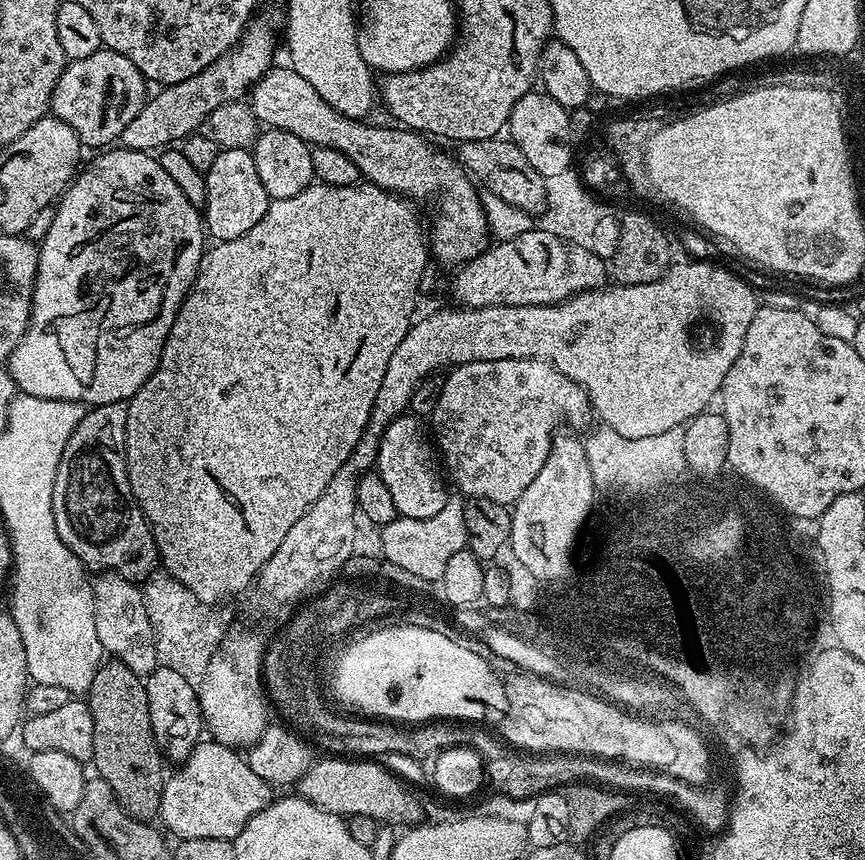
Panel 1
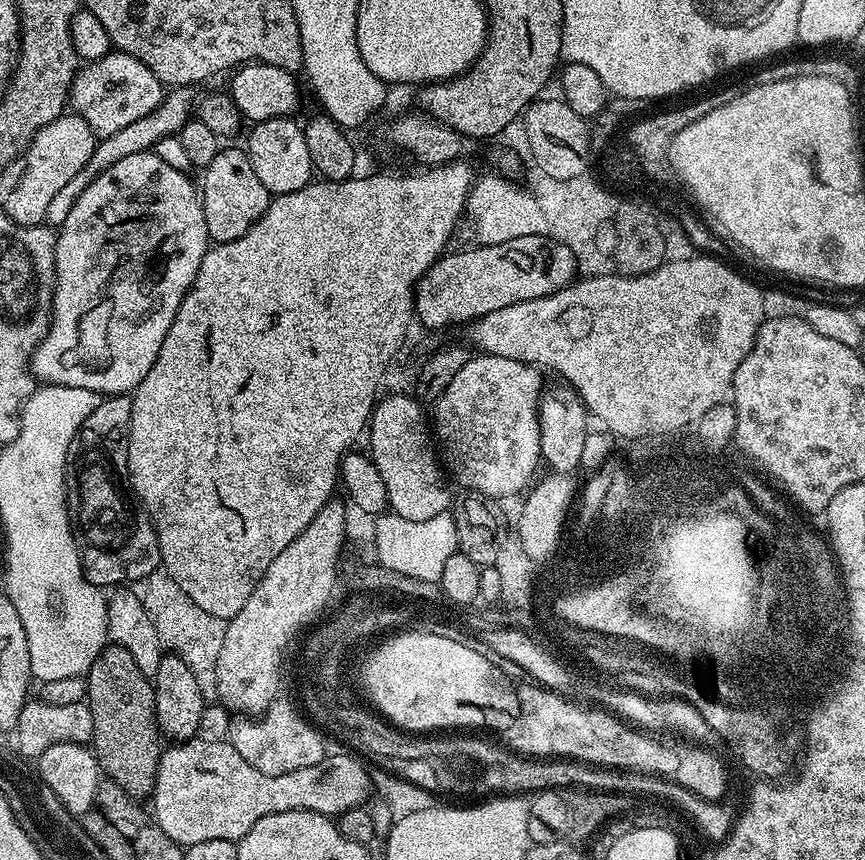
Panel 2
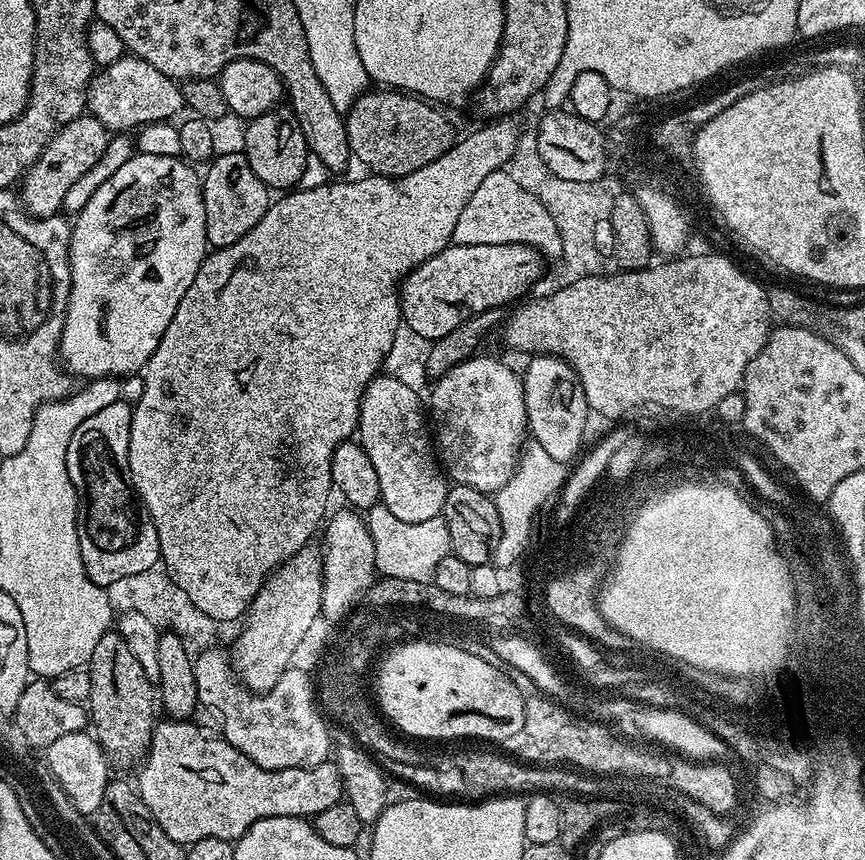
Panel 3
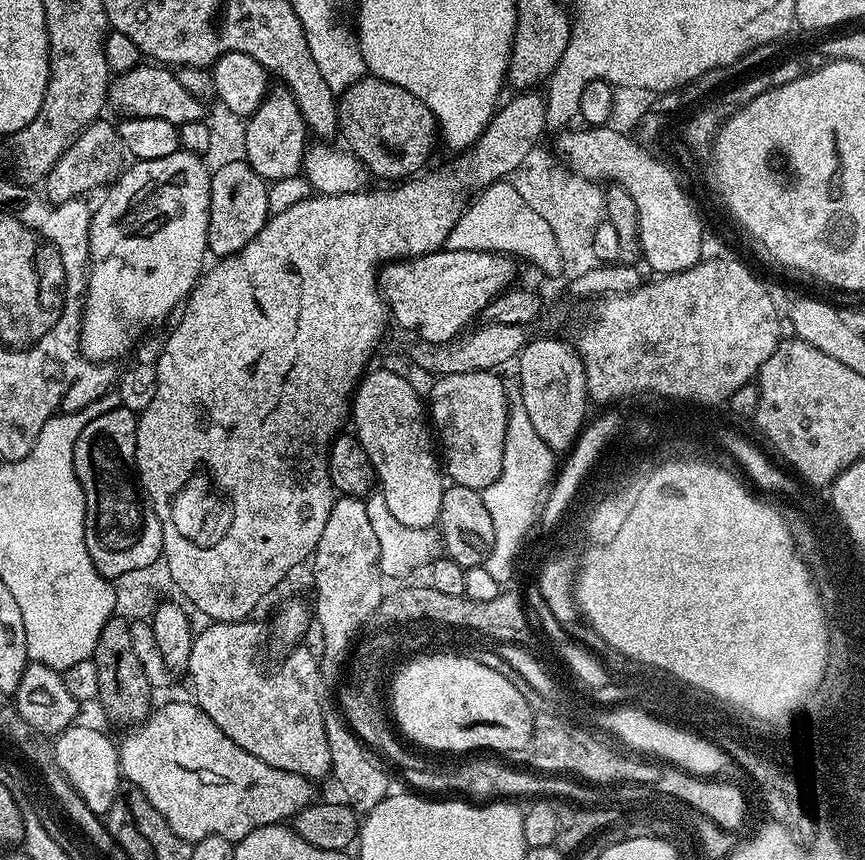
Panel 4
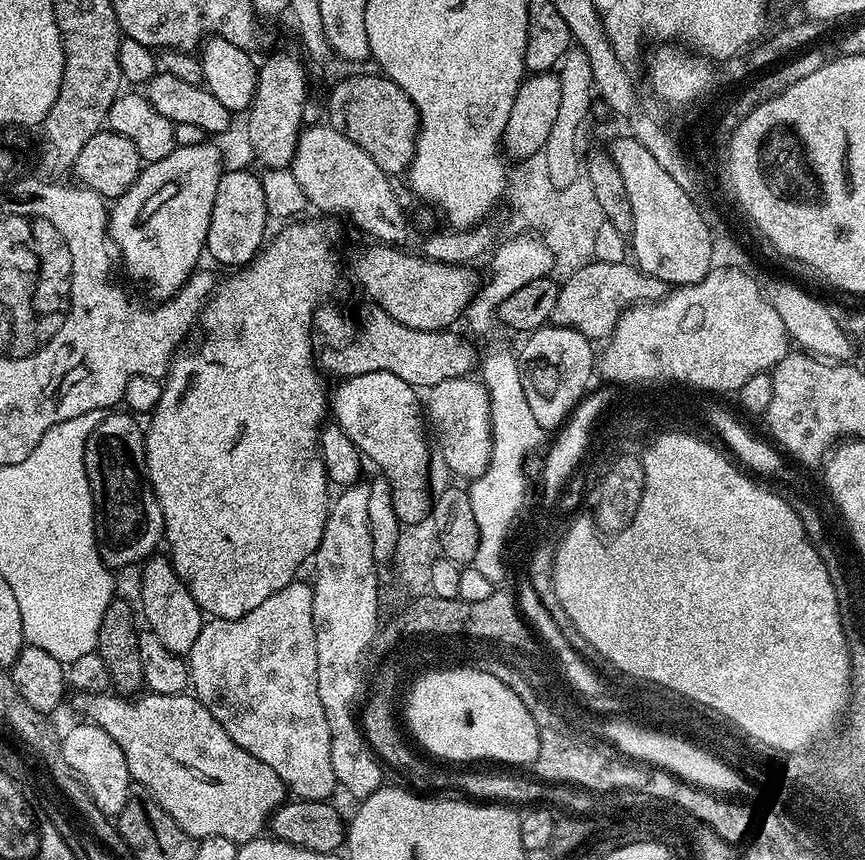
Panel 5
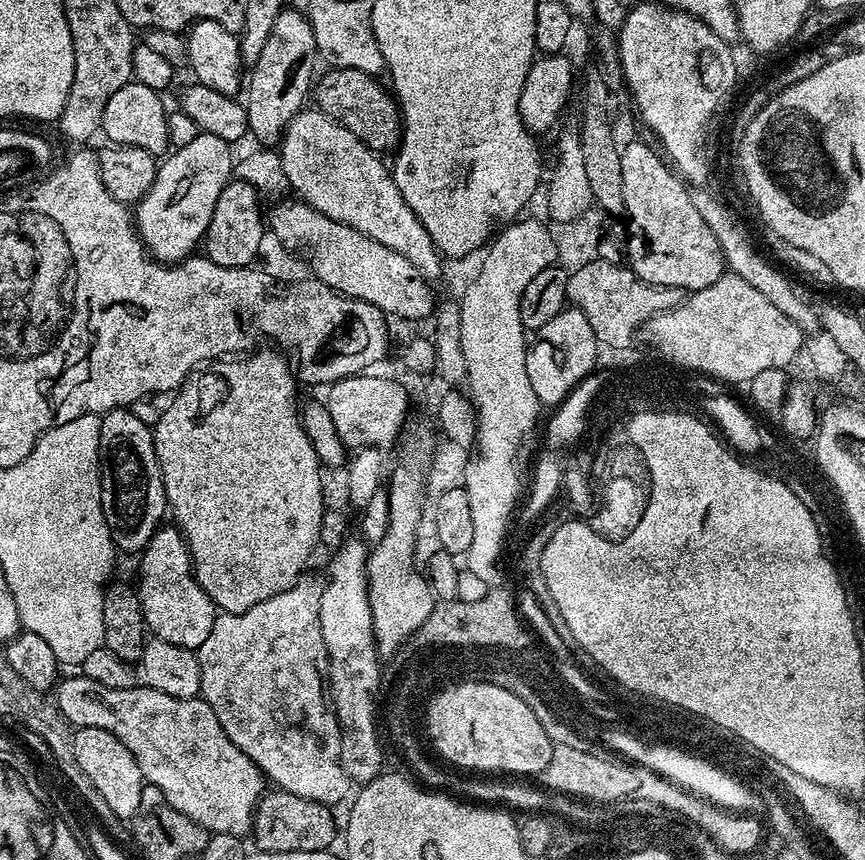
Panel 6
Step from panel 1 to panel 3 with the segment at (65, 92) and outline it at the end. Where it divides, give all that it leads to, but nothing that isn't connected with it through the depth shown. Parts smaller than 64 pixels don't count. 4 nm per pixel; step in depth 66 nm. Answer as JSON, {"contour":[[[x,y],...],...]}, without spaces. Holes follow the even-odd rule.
{"contour":[[[125,54],[121,60],[113,64],[105,64],[93,75],[92,83],[88,90],[87,111],[98,122],[102,122],[109,133],[124,134],[129,130],[139,130],[146,124],[159,124],[171,121],[181,111],[185,111],[184,90],[177,81],[170,79],[162,70],[154,70],[150,62],[139,60],[138,57]]]}

